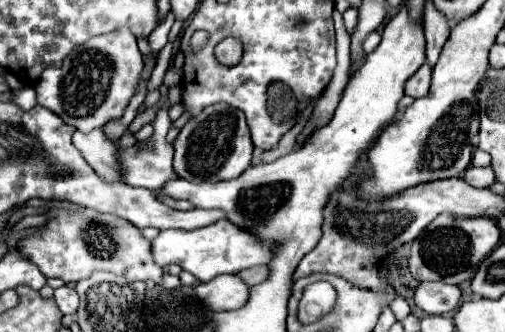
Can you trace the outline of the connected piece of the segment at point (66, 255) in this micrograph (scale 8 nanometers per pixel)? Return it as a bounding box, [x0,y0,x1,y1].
[19,208,163,286]

